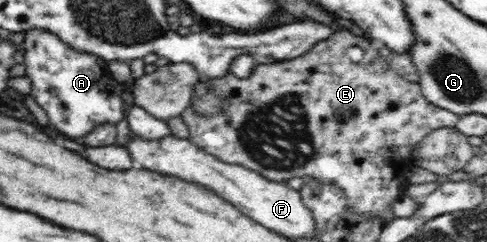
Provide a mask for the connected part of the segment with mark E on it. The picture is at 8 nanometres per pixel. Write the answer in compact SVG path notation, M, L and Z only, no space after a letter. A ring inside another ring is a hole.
M340 29L334 34L331 34L328 38L321 40L315 46L312 46L312 50L308 50L308 53L291 58L287 61L278 61L268 64L260 64L253 69L250 76L247 78L238 78L232 71L228 72L218 78L206 78L204 79L209 90L213 90L216 94L219 94L223 98L223 111L214 113L213 115L200 115L192 105L188 105L181 117L186 123L189 130L189 141L195 143L201 149L204 149L208 154L212 154L216 158L219 158L222 162L228 164L242 165L258 174L261 174L264 178L274 182L287 182L290 178L297 176L298 178L308 175L318 179L321 183L333 183L337 187L340 187L347 198L350 213L358 217L360 221L369 222L370 218L377 218L382 226L392 222L394 220L394 212L390 209L390 204L396 202L396 200L403 195L408 185L408 179L410 178L410 171L415 166L414 160L412 160L412 150L416 148L416 144L423 138L426 138L427 134L430 134L433 130L442 127L454 127L458 122L460 116L454 114L451 110L440 108L433 105L424 95L422 89L417 82L407 81L403 76L400 76L383 58L378 50L373 48L373 43L368 38L356 36L348 29ZM357 46L364 51L364 55L359 62L352 62L350 58L346 56L346 50L348 48Z

